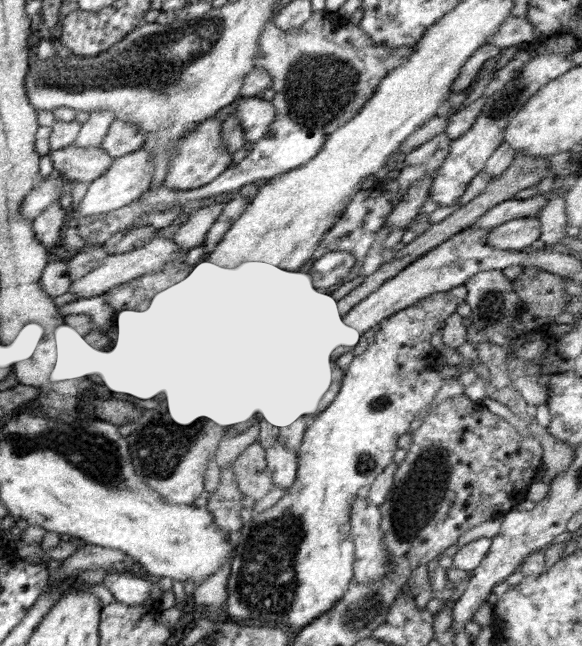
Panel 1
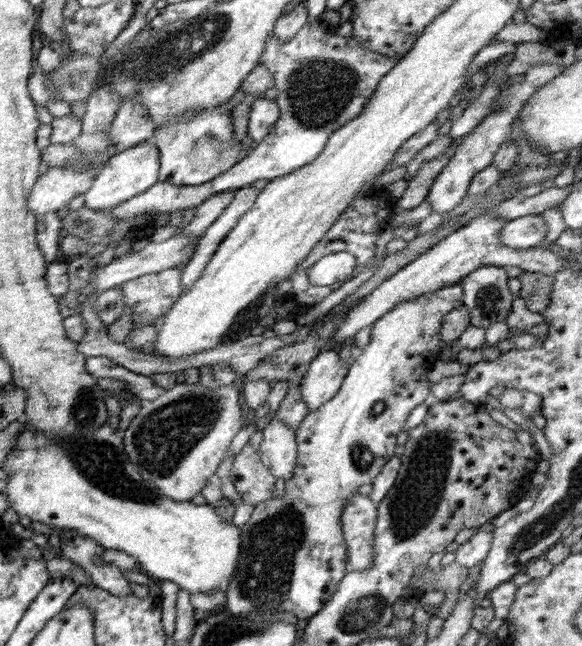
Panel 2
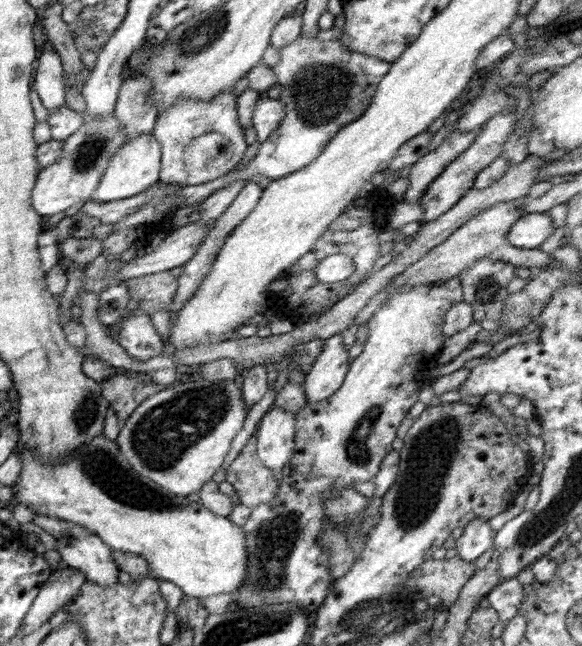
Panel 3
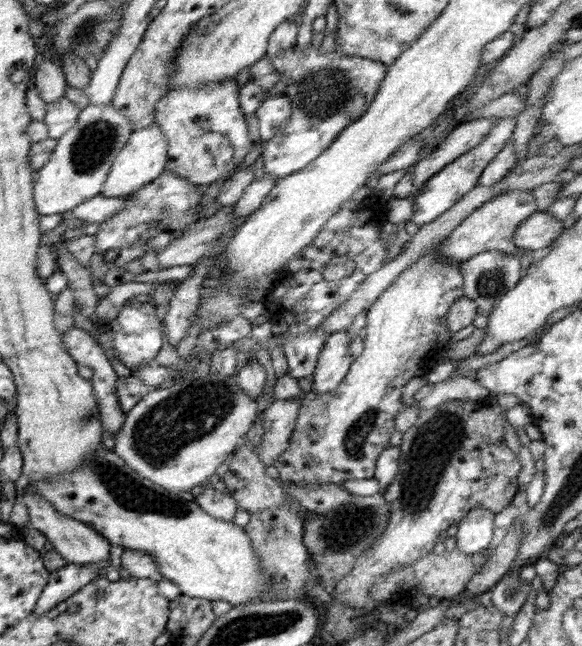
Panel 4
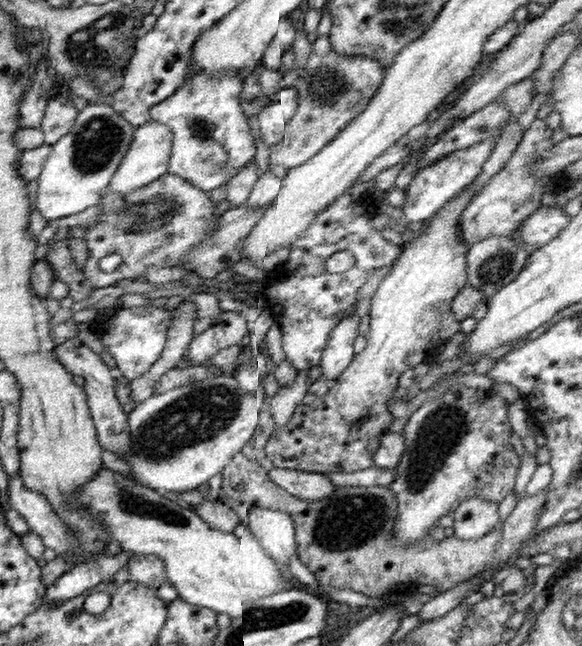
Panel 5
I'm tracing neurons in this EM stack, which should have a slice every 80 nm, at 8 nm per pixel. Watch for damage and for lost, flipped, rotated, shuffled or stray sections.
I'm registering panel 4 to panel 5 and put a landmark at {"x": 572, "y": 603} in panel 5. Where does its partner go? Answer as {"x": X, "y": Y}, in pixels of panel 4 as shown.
{"x": 572, "y": 609}

